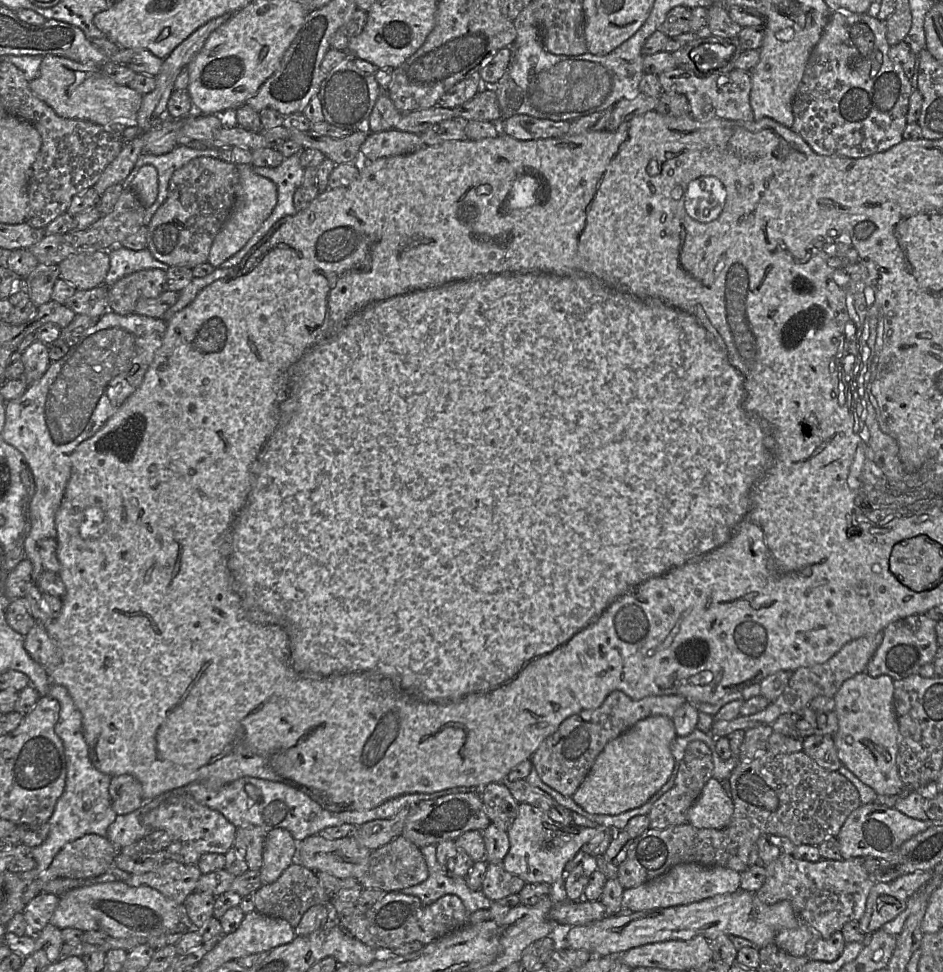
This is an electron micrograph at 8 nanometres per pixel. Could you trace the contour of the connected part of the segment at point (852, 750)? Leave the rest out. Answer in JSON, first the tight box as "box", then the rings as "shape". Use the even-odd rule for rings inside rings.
{"box":[833,673,904,795],"shape":[[[858,673],[842,684],[834,700],[839,728],[833,738],[842,764],[878,795],[904,792],[897,765],[899,723],[894,709],[894,679]]]}

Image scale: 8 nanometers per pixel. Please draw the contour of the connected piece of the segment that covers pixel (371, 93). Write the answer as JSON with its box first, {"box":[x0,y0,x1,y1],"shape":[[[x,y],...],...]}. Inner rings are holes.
{"box":[318,57,383,131],"shape":[[[349,57],[327,73],[318,93],[324,121],[342,129],[357,131],[358,125],[369,119],[374,105],[383,92],[375,79],[377,67],[363,59]]]}

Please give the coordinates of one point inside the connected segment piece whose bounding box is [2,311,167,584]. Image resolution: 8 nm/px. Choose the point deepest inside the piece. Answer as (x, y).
(75, 397)

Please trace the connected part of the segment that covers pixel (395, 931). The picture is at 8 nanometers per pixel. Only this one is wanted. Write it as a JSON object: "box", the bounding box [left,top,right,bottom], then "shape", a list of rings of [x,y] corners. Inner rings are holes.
{"box":[365,892,470,951],"shape":[[[388,892],[382,899],[376,902],[365,913],[370,931],[380,941],[379,951],[392,951],[393,949],[413,941],[428,944],[444,935],[447,935],[461,927],[469,924],[470,914],[466,910],[462,900],[457,895],[447,894],[436,900],[430,905],[424,905],[421,900],[413,895],[403,894],[402,892]]]}

